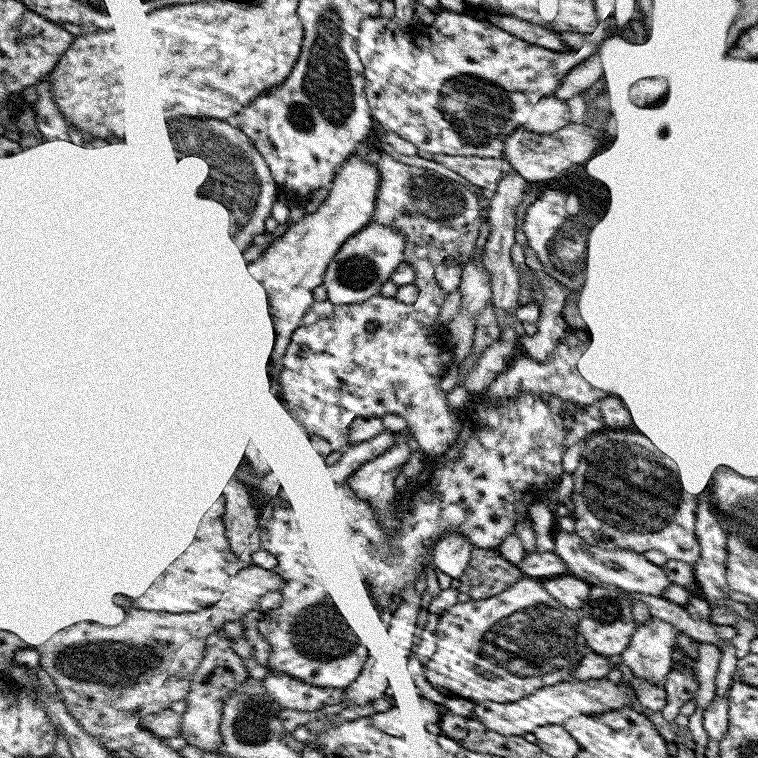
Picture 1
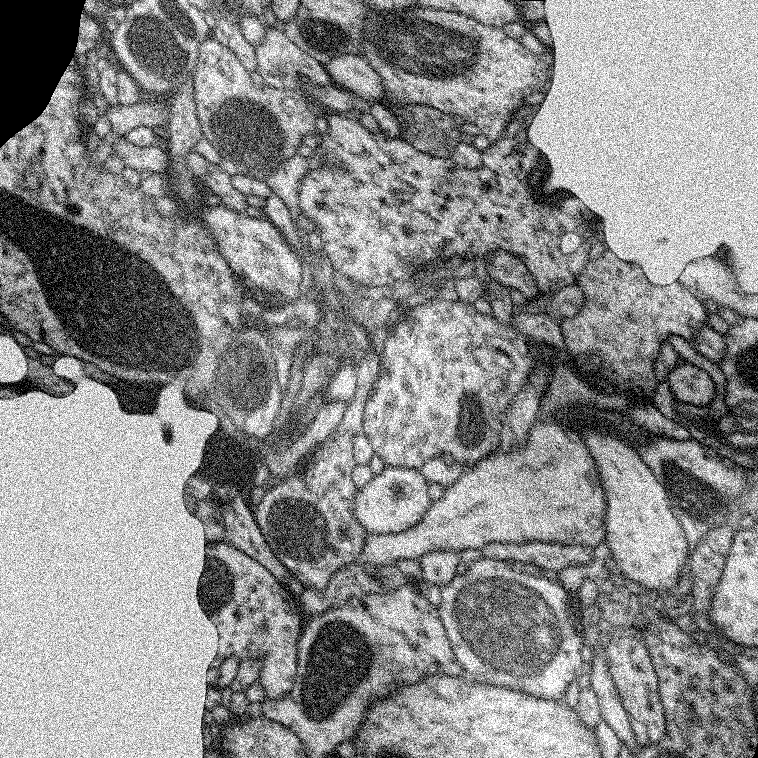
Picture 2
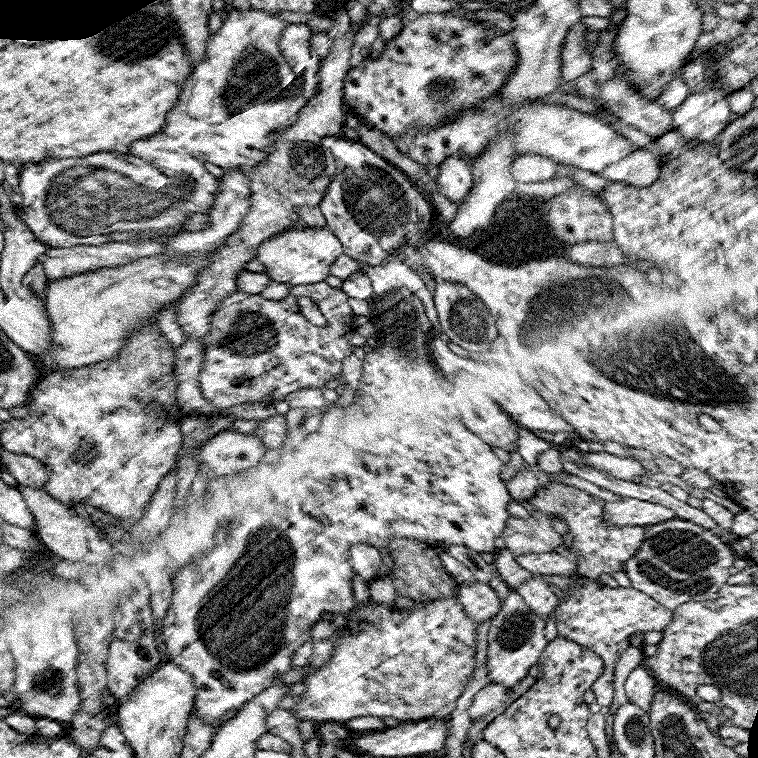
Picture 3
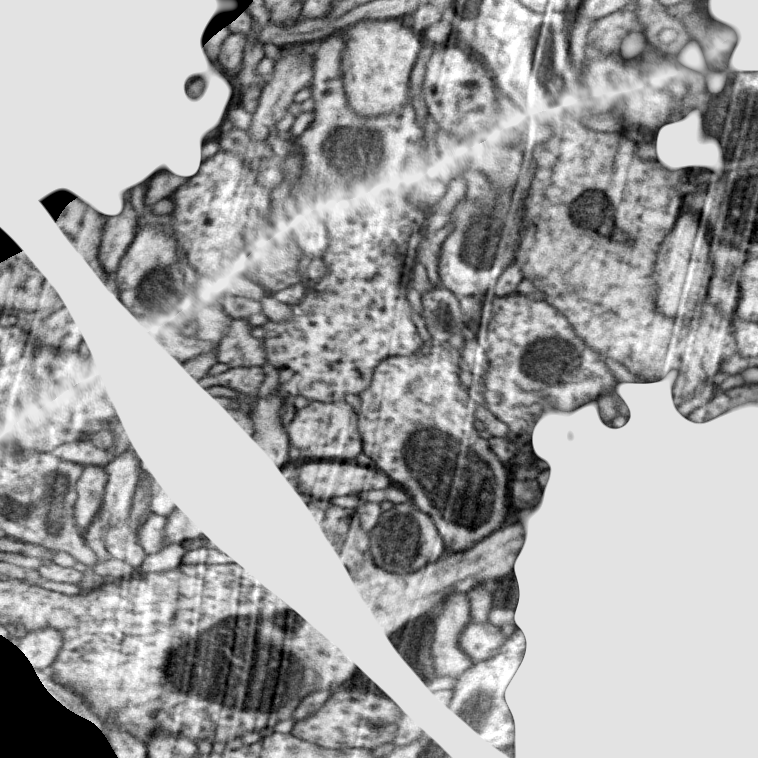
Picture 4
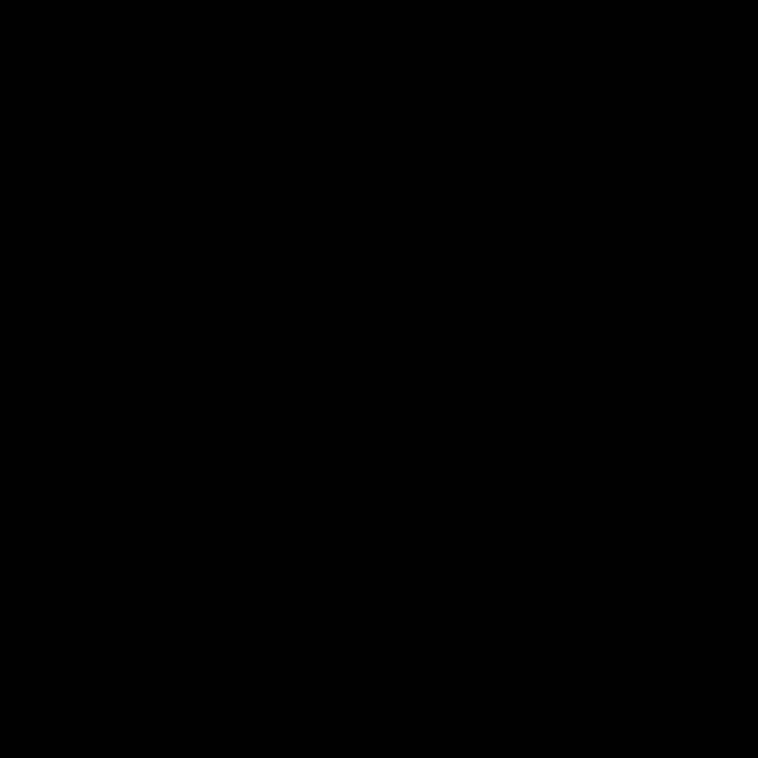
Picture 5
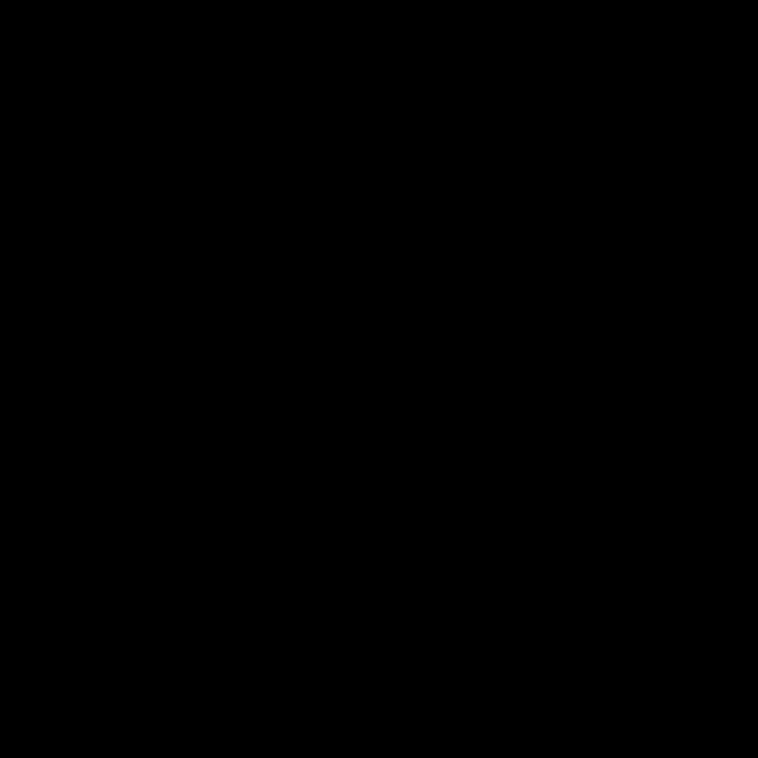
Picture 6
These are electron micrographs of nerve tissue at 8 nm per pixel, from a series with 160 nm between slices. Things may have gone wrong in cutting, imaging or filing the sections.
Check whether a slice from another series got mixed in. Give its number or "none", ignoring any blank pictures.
none

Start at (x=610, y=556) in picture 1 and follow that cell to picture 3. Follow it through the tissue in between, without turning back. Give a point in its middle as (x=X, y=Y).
(x=537, y=592)

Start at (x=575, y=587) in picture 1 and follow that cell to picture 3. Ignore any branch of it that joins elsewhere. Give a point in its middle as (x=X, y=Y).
(x=482, y=603)

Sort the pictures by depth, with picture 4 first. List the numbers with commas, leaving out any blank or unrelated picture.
4, 3, 2, 1

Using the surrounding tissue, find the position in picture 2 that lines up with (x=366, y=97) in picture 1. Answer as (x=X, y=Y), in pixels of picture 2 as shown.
(x=305, y=630)

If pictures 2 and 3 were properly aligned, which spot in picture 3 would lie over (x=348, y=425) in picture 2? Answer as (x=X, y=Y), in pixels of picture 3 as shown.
(x=374, y=303)

